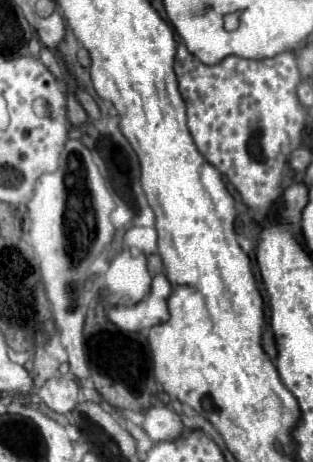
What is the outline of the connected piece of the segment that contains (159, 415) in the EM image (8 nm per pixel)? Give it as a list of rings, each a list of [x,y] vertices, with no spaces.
[[[151,406],[149,410],[145,410],[141,428],[153,442],[175,440],[185,432],[181,418],[167,406]]]

